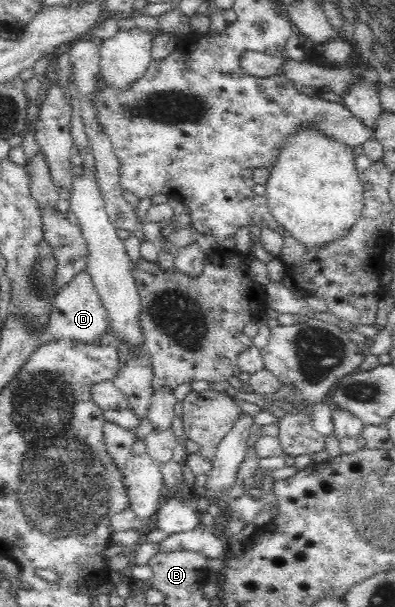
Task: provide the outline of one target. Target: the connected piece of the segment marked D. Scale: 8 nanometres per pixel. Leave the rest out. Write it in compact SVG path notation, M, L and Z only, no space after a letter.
M81 270L61 288L52 300L52 310L47 326L48 337L55 338L57 341L80 341L80 344L90 345L106 332L107 311L90 274L86 270Z

